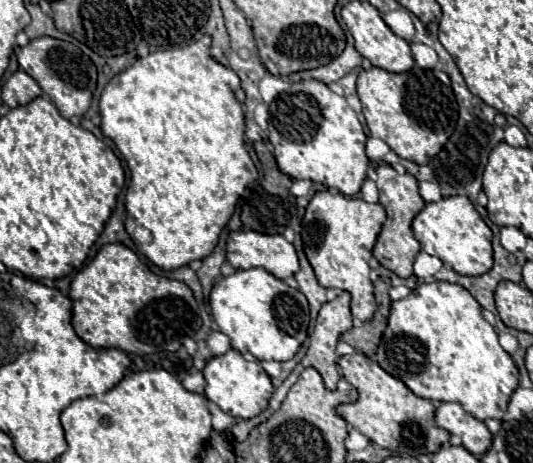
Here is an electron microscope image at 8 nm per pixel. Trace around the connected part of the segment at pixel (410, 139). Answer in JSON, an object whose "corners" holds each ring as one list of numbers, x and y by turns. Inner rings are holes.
{"corners":[[378,67,360,71,356,91,362,103,362,113,372,137,390,145,390,149,408,161,426,165,448,141,456,127,458,103,450,87,450,79,442,73,442,81,434,71,412,67,406,73,390,73]]}

